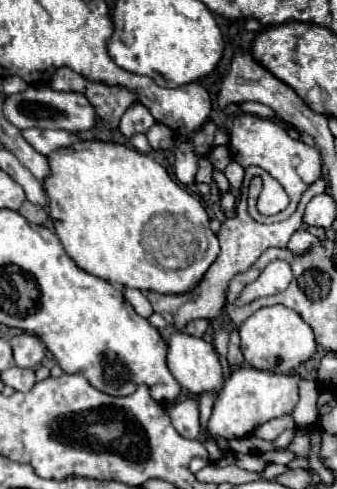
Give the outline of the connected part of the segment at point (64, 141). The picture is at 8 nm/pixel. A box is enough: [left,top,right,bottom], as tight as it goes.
[23,129,81,157]

